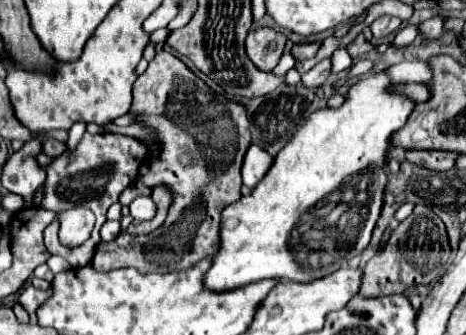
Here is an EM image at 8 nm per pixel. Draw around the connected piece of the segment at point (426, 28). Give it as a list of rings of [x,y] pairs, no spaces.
[[[434,17],[434,19],[420,23],[418,31],[420,35],[424,35],[424,39],[432,39],[432,41],[440,39],[442,37],[442,17]]]

